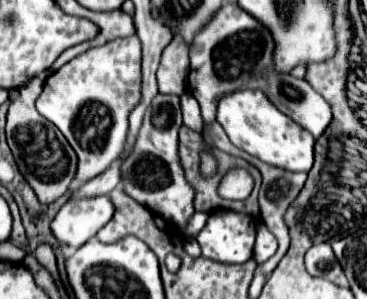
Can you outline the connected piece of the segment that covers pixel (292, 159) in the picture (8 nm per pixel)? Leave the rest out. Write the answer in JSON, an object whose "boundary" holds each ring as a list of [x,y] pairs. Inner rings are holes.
{"boundary":[[[239,90],[227,94],[219,102],[217,122],[227,132],[229,140],[251,156],[289,172],[309,172],[313,166],[315,138],[297,126],[289,116],[281,114],[261,90]]]}

